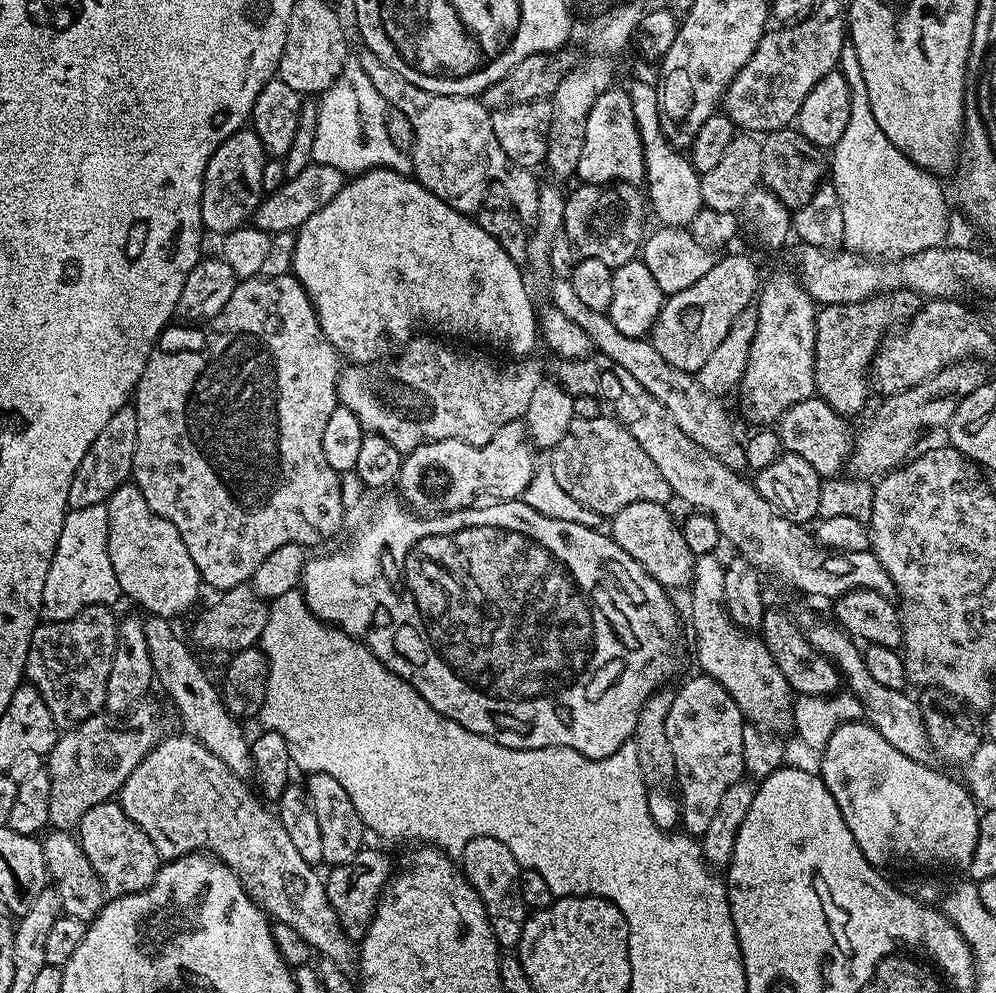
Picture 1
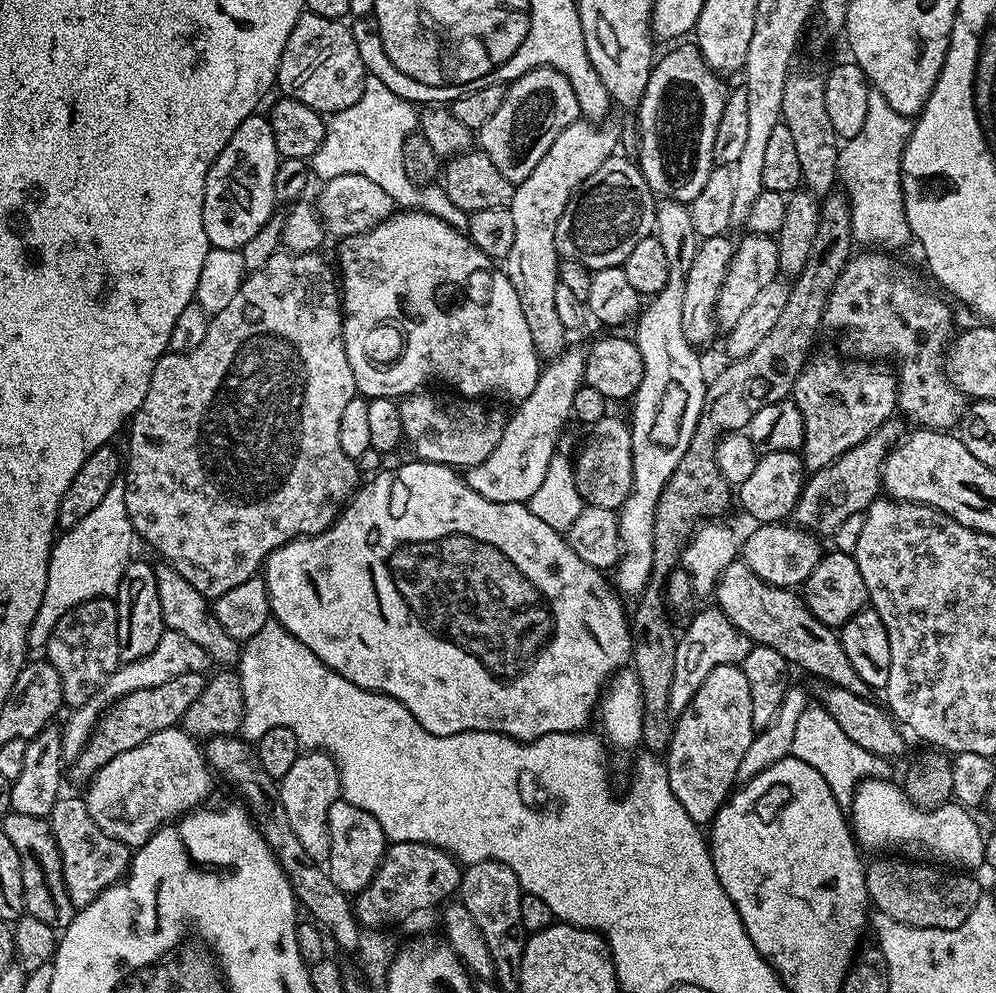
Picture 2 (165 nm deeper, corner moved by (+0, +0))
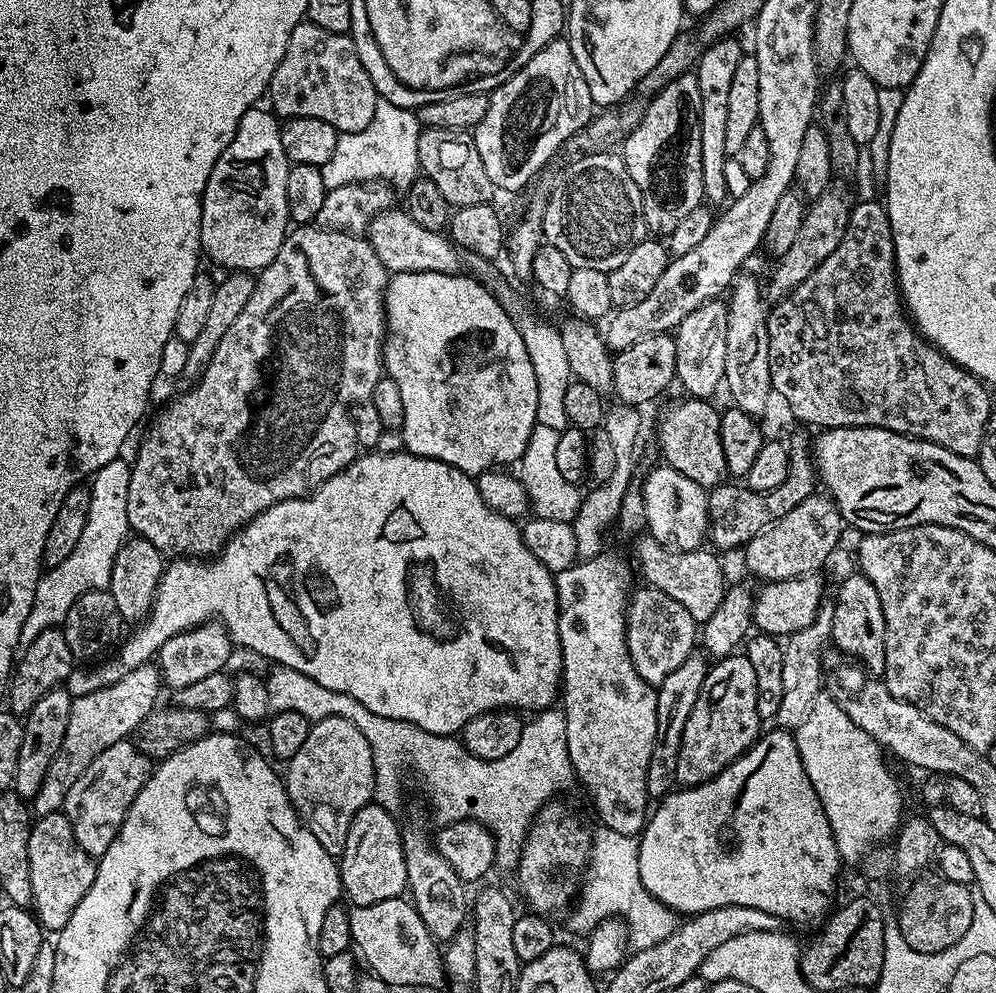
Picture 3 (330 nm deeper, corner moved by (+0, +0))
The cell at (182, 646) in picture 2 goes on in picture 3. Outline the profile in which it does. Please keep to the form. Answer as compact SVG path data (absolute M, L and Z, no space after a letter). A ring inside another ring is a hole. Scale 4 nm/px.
M149 662L130 670L130 674L122 674L122 678L118 678L118 682L114 682L102 690L94 690L90 694L75 697L70 710L70 726L66 726L66 738L62 738L62 746L58 750L58 754L54 754L54 762L50 762L50 770L46 770L42 790L38 790L38 794L30 801L31 811L37 817L61 811L70 786L74 786L74 782L78 782L78 778L86 770L86 766L90 766L90 762L94 762L94 758L98 758L98 754L102 754L102 750L114 746L114 742L129 739L142 722L142 718L146 718L146 714L152 712L154 705L159 701L156 699L160 696L160 688L162 689L160 669L155 663Z

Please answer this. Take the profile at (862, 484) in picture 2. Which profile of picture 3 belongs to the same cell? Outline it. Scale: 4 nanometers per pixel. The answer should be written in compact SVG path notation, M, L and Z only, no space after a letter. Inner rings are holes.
M814 494L810 498L806 498L806 502L794 506L794 510L790 510L790 514L778 518L778 522L774 522L774 526L762 530L762 534L758 534L750 543L745 544L742 549L744 564L760 579L760 582L789 580L811 572L819 573L820 567L831 558L832 551L834 553L837 551L844 527L846 527L844 519L832 497L827 494Z

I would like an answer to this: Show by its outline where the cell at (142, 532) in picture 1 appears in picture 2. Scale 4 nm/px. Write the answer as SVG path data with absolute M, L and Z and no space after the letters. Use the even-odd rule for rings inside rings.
M160 566L156 568L156 581L158 582L158 602L162 602L162 618L167 631L186 634L190 642L198 642L208 652L213 661L216 660L220 666L236 666L240 662L241 641L230 638L226 630L218 622L213 609L210 607L209 597L198 594L178 570L169 566Z

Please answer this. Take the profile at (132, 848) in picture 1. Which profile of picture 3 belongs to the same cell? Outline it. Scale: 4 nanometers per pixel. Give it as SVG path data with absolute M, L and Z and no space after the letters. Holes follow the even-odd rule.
M63 811L39 817L30 830L30 884L32 908L40 927L52 934L59 934L70 922L70 914L78 910L78 902L86 898L86 890L94 886L97 861L74 838L74 830Z

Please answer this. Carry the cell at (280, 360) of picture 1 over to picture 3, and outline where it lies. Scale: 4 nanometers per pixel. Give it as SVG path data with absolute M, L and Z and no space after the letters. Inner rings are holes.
M296 226L289 231L284 237L282 246L278 250L278 254L274 254L274 262L270 262L265 268L259 269L256 276L256 285L254 286L254 294L250 294L250 302L246 302L246 306L242 309L242 314L238 314L238 318L231 324L230 330L226 330L226 334L222 334L222 342L218 342L218 350L214 350L214 354L210 358L210 362L206 366L206 370L201 374L199 380L191 385L189 392L184 392L181 396L176 396L160 413L156 416L156 421L148 428L148 433L144 436L144 441L140 444L140 449L136 452L136 460L131 461L132 473L130 474L130 494L126 494L126 518L128 519L129 529L135 535L141 536L146 542L150 542L161 554L167 554L172 558L211 558L220 549L228 543L228 540L240 529L245 528L250 521L258 514L262 514L262 510L266 510L270 506L274 506L283 500L297 500L300 496L309 496L311 492L316 491L321 484L325 484L331 476L338 474L347 464L351 464L358 455L358 445L356 435L354 434L354 422L352 414L357 404L371 401L374 394L374 386L378 386L381 375L384 372L384 334L386 331L386 321L384 319L384 291L388 288L390 273L387 268L382 266L382 262L378 258L378 254L370 245L363 235L353 234L351 232L335 232L334 230L326 230L315 226Z

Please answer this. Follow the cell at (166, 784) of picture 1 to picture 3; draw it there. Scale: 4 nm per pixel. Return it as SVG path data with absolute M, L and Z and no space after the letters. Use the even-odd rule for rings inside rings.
M131 739L114 742L70 786L64 799L62 809L64 817L70 822L74 830L74 838L82 850L86 850L94 858L102 857L114 842L138 790L148 781L150 775L149 757L143 756Z

